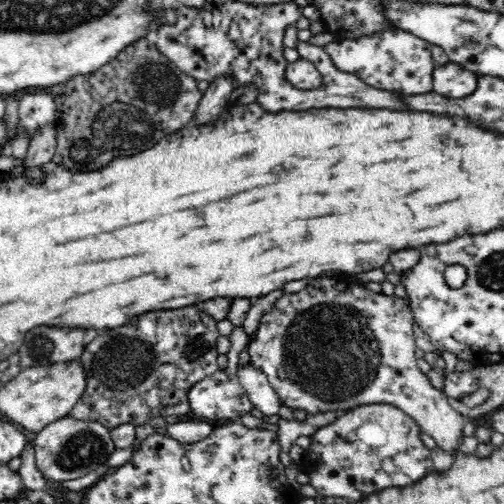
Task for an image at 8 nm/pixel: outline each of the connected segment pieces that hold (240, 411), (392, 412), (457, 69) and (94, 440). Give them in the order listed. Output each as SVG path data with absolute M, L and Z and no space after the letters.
M234 327L229 335L230 347L227 352L228 365L224 369L220 369L214 375L200 380L189 389L187 400L189 401L191 412L209 418L210 420L223 418L226 421L238 420L245 414L251 413L253 410L251 401L248 399L245 389L241 386L238 377L238 366L244 352L248 346L248 336L243 327Z
M372 403L344 411L342 415L338 415L334 421L320 427L311 436L311 445L308 449L308 463L304 466L306 473L310 477L309 482L314 486L318 493L322 494L322 496L342 496L351 503L358 502L358 500L364 500L367 496L370 496L370 494L384 490L384 488L408 486L408 484L412 484L417 480L436 472L432 458L430 457L430 449L422 443L422 440L418 435L420 434L420 431L421 428L416 424L416 421L412 417L409 417L404 411L400 410L400 408L390 404Z
M449 61L435 67L433 91L444 98L464 98L470 96L477 87L477 73L466 70L459 64Z
M69 414L45 426L36 433L32 449L37 468L47 480L59 485L65 480L74 480L107 465L108 459L117 449L109 428L98 420L82 420Z

